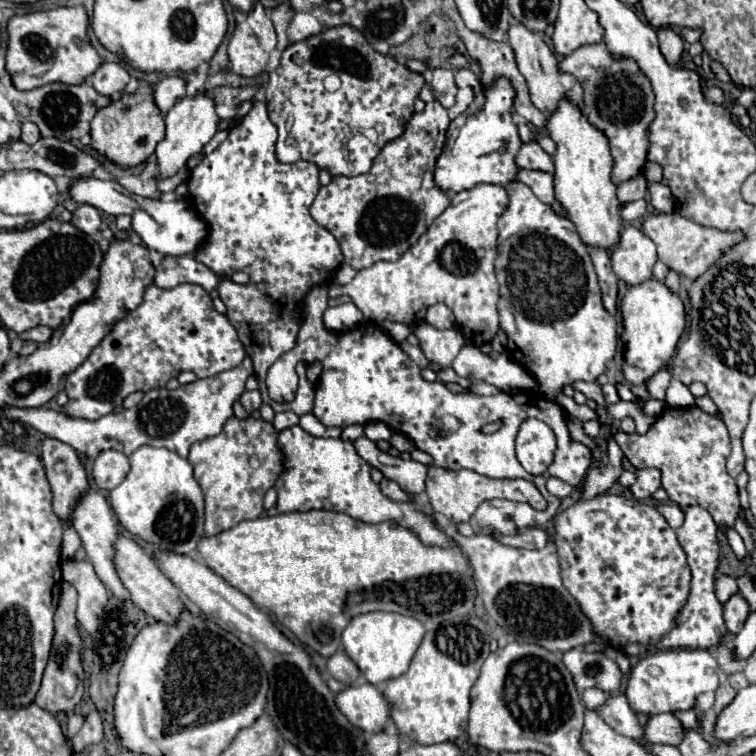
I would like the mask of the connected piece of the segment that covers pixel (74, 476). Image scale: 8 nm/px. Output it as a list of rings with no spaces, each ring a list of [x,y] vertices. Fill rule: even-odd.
[[[44,438],[42,462],[54,496],[54,514],[62,522],[72,524],[72,520],[68,520],[68,516],[72,516],[72,504],[76,504],[76,496],[80,496],[84,488],[90,488],[86,470],[80,464],[74,448],[54,438]]]

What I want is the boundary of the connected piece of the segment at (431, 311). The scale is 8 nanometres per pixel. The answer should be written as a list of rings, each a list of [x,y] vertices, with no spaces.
[[[434,304],[426,312],[426,322],[432,324],[434,328],[452,328],[454,316],[452,316],[452,310],[446,304]]]

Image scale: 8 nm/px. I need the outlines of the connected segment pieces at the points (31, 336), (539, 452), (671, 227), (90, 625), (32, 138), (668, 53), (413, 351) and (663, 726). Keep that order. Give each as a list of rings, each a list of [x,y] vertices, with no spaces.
[[[36,326],[36,328],[28,330],[28,332],[22,332],[20,338],[22,340],[34,340],[34,342],[42,344],[42,342],[48,342],[52,338],[52,328],[48,328],[48,326]]]
[[[526,420],[520,424],[518,436],[516,436],[516,456],[518,462],[524,466],[530,474],[542,474],[556,450],[556,440],[534,440],[534,432],[526,432]]]
[[[674,212],[648,216],[642,224],[642,232],[656,244],[658,260],[662,260],[670,270],[680,272],[686,278],[698,278],[700,274],[704,274],[724,250],[728,250],[742,238],[740,232],[720,232],[716,228],[704,228]]]
[[[74,562],[68,568],[62,568],[64,580],[74,584],[78,590],[78,608],[76,618],[84,632],[92,634],[98,628],[98,618],[104,612],[104,606],[108,602],[108,590],[96,576],[90,562]]]
[[[24,122],[22,124],[22,138],[26,144],[36,144],[36,140],[40,140],[40,130],[36,128],[36,124],[32,122]]]
[[[658,28],[656,30],[658,40],[660,40],[660,52],[664,54],[668,64],[678,64],[682,54],[684,54],[684,42],[682,36],[678,32],[674,32],[672,28]]]
[[[404,340],[400,346],[402,346],[402,350],[404,350],[404,352],[406,352],[406,354],[408,354],[421,369],[428,366],[428,360],[426,360],[426,356],[422,354],[422,350],[420,350],[418,346],[412,346],[412,344],[408,344],[406,340]]]
[[[656,714],[648,718],[648,724],[644,726],[644,734],[654,744],[678,746],[684,736],[684,728],[674,714]]]

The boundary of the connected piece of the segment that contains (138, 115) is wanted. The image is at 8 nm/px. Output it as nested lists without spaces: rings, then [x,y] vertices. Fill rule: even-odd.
[[[140,86],[134,94],[120,94],[108,108],[102,108],[92,120],[92,148],[122,168],[144,164],[154,154],[156,144],[164,138],[164,118],[156,108],[150,88]]]

